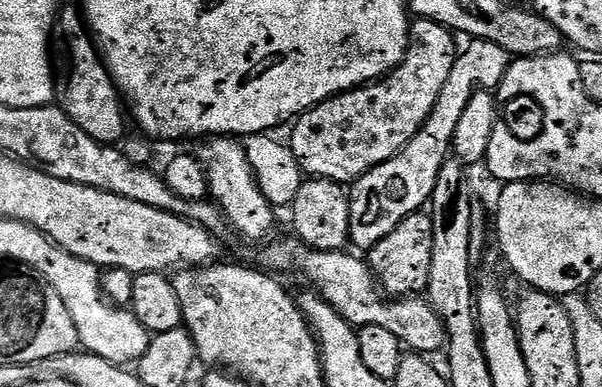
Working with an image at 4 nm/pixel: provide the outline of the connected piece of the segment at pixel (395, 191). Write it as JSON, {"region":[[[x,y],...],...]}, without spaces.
{"region":[[[470,39],[466,44],[469,45],[458,51],[455,66],[451,66],[451,74],[439,93],[439,102],[435,102],[427,122],[417,131],[415,138],[411,138],[409,145],[395,154],[395,158],[375,166],[353,181],[349,192],[352,247],[374,248],[391,234],[391,230],[395,230],[395,226],[399,226],[403,218],[422,211],[432,201],[439,170],[450,159],[455,129],[459,127],[459,118],[463,118],[463,110],[467,110],[467,102],[471,102],[474,92],[493,92],[503,82],[511,63],[509,52],[486,40]]]}

